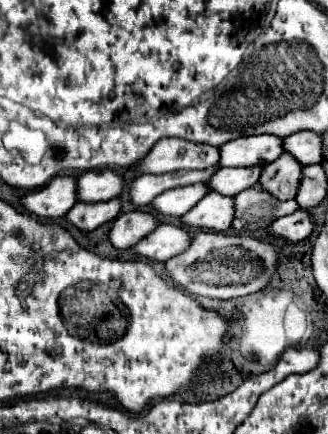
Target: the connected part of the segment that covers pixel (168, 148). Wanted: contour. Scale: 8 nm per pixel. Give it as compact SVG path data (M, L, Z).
M162 138L138 162L140 174L168 174L178 170L206 170L218 164L218 148L180 138Z

